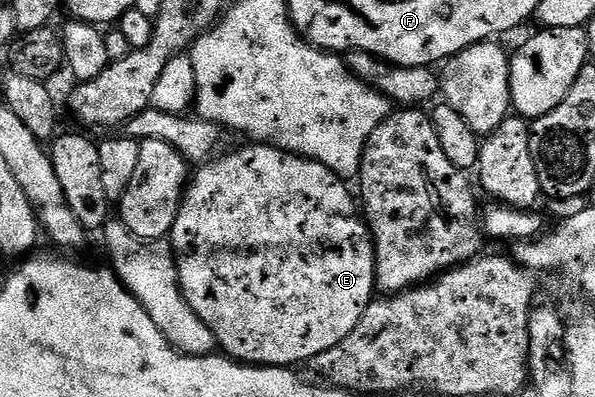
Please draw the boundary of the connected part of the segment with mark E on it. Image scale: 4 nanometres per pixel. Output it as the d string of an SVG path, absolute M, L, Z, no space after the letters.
M271 145L248 146L252 147L240 147L229 155L221 154L203 164L197 170L200 171L197 175L195 172L191 176L180 212L172 226L170 246L176 256L176 271L180 275L184 299L208 326L210 333L214 333L217 348L237 363L292 369L297 366L295 363L307 364L308 360L318 357L318 353L334 349L334 345L338 345L338 341L342 341L342 337L346 337L350 329L358 325L376 291L376 248L372 246L372 233L358 210L357 200L354 195L352 200L352 195L348 192L349 184L335 175L329 167L302 155L291 155L289 151L281 151Z

